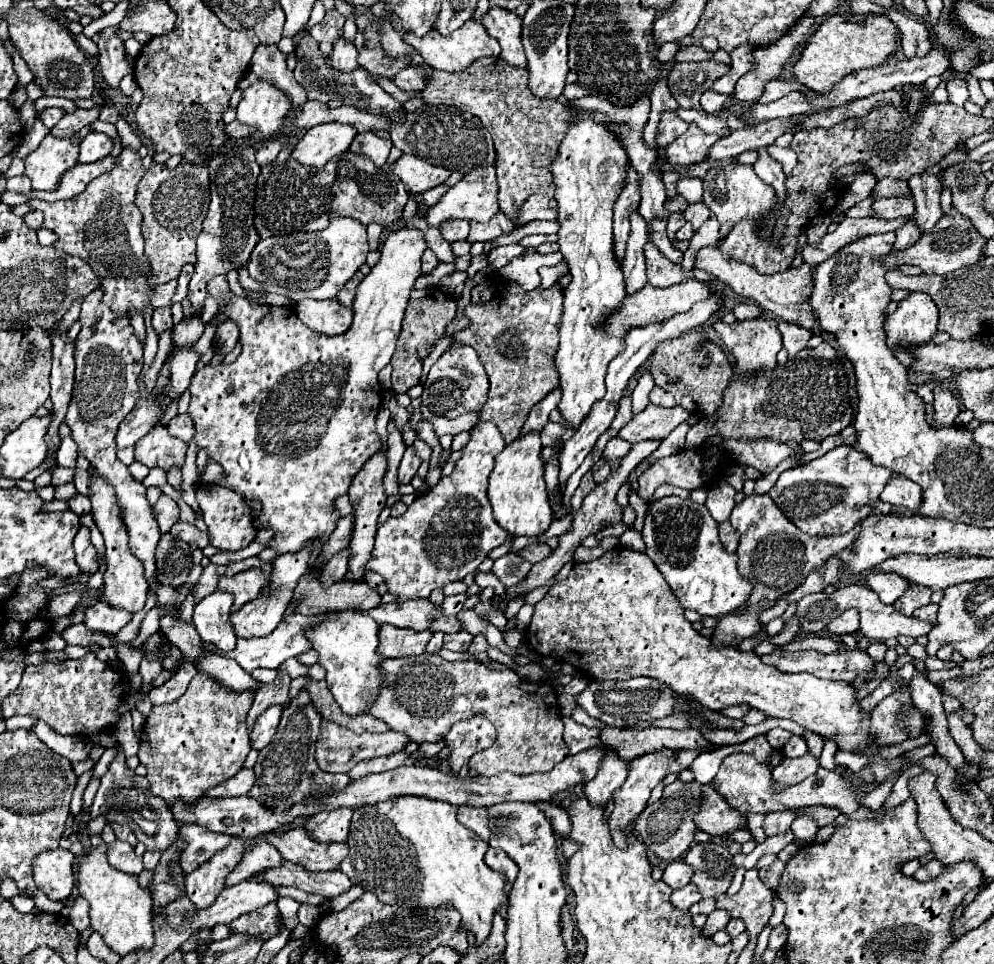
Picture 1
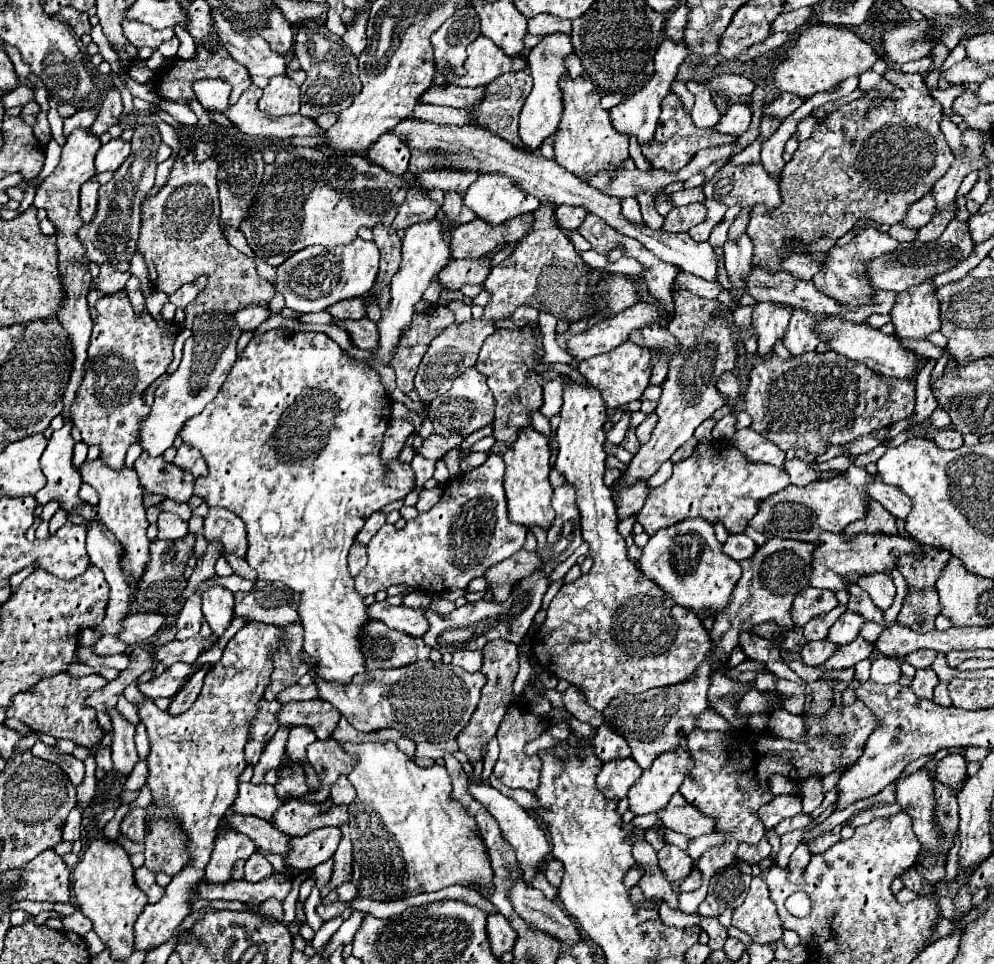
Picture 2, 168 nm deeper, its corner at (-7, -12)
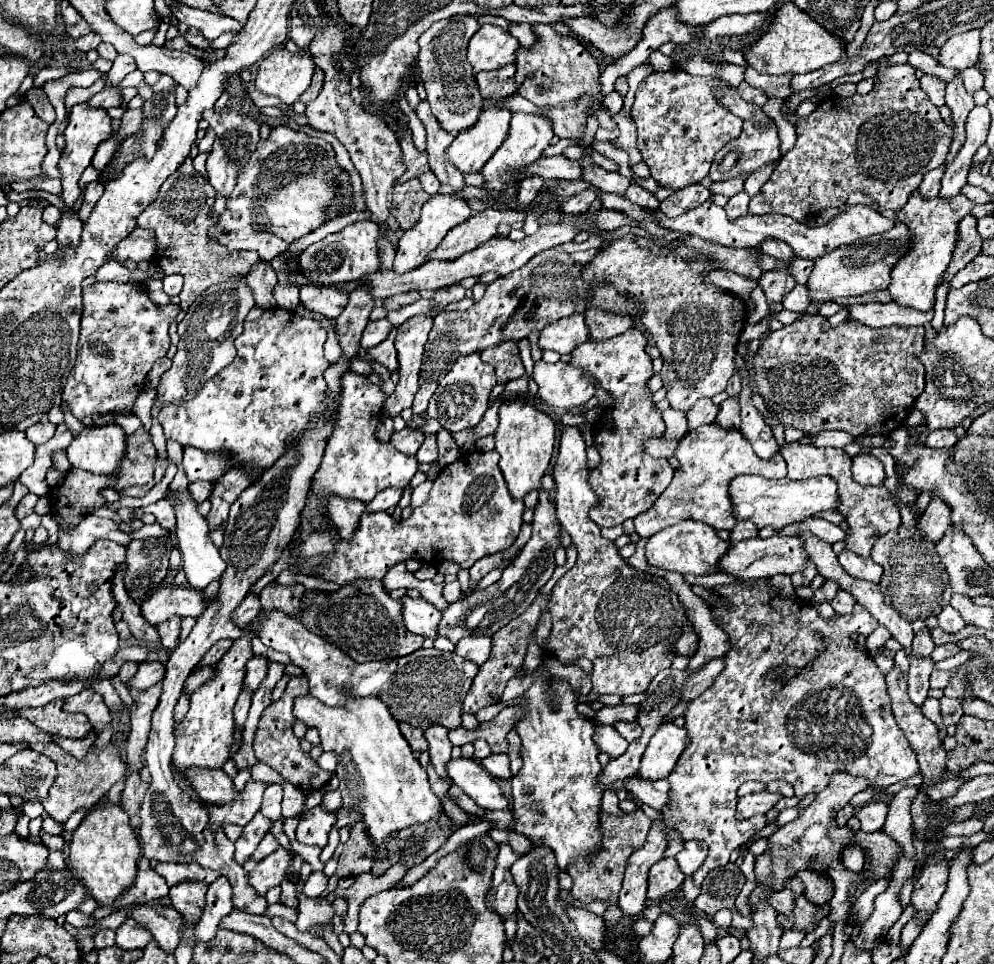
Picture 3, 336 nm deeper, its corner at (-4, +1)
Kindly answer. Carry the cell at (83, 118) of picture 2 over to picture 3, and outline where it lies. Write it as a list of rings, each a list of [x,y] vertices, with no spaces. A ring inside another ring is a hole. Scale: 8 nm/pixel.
[[[106,86],[102,92],[98,92],[96,96],[92,96],[92,100],[88,102],[92,108],[114,108],[114,106],[120,106],[124,102],[124,96],[118,88],[114,86]]]

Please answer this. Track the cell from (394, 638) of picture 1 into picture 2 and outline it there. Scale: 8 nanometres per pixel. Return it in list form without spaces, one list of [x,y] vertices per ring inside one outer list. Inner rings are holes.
[[[369,619],[369,623],[365,625],[363,635],[361,635],[361,643],[363,643],[363,653],[367,657],[367,671],[405,667],[405,665],[411,665],[415,661],[429,657],[429,647],[423,643],[423,639],[409,637],[397,629],[389,629],[385,623],[375,621],[375,619]]]

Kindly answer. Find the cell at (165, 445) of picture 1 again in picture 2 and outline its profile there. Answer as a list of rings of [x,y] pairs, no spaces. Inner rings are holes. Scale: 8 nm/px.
[[[145,451],[135,461],[135,469],[141,485],[149,493],[159,493],[167,499],[187,503],[193,495],[193,481],[183,469],[177,469],[175,463],[167,463],[163,457],[149,457]]]

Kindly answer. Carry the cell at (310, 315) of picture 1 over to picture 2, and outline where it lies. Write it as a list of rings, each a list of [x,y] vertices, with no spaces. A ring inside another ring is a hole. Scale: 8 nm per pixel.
[[[363,317],[363,319],[359,319],[359,321],[333,319],[329,325],[347,331],[349,337],[351,337],[351,341],[353,341],[359,349],[369,349],[369,351],[371,351],[371,349],[377,347],[377,325],[375,325],[369,317]]]

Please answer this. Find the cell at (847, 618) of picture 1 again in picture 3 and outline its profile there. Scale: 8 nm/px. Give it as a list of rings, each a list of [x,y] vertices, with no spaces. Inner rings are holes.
[[[838,590],[838,594],[836,594],[836,598],[830,602],[832,604],[832,608],[838,612],[838,614],[850,614],[852,612],[852,608],[854,608],[854,604],[856,604],[856,598],[850,594],[850,592],[846,592],[846,590]]]

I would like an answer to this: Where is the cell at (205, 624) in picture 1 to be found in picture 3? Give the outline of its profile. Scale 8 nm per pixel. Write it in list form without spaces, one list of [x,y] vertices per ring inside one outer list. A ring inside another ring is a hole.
[[[170,488],[168,494],[172,496],[172,504],[174,504],[174,512],[176,512],[176,532],[174,534],[178,540],[178,550],[182,552],[182,570],[192,588],[206,588],[212,580],[222,578],[222,574],[226,570],[226,562],[220,558],[218,548],[212,544],[210,534],[208,534],[208,520],[198,512],[198,502],[194,502],[190,492],[188,490],[176,492]]]

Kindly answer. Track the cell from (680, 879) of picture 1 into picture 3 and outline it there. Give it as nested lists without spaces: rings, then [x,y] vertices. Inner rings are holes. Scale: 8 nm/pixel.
[[[690,840],[690,842],[686,842],[684,848],[676,854],[676,862],[680,864],[680,868],[682,868],[682,872],[684,872],[686,876],[692,876],[692,874],[702,866],[706,854],[708,854],[708,848],[706,848],[704,842]]]

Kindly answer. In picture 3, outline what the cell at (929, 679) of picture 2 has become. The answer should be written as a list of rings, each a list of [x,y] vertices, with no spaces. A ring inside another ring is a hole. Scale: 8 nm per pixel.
[[[924,628],[924,630],[916,632],[914,642],[912,642],[912,652],[914,652],[914,656],[928,656],[928,654],[932,654],[932,650],[934,650],[934,642],[932,642],[930,630]]]

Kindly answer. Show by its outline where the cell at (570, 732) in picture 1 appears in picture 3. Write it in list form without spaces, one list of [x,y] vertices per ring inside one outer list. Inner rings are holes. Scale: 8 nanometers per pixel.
[[[618,722],[618,724],[614,724],[614,728],[616,728],[628,742],[634,742],[634,740],[642,734],[642,728],[640,728],[636,722]]]

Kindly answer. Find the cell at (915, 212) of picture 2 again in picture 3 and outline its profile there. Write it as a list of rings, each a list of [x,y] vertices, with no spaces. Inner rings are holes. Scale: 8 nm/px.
[[[938,166],[936,170],[930,170],[924,174],[924,180],[920,184],[920,194],[926,198],[936,198],[940,192],[940,180],[944,176],[944,166]]]

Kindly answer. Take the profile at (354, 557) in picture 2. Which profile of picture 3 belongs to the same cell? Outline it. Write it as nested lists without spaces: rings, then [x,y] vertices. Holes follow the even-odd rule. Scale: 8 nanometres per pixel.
[[[334,496],[334,500],[330,500],[330,508],[326,508],[328,518],[336,524],[336,528],[340,530],[340,536],[346,540],[352,538],[362,510],[364,510],[362,502],[342,500],[340,496]]]

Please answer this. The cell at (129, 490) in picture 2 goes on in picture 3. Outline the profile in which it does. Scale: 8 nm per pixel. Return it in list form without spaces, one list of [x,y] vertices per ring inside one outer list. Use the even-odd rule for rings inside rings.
[[[118,424],[88,426],[66,448],[72,466],[94,474],[116,474],[124,458],[126,434]]]

